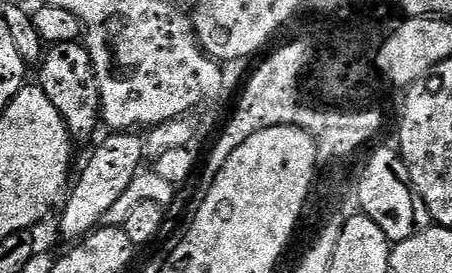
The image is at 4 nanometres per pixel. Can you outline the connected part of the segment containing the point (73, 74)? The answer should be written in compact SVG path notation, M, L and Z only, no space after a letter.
M83 42L58 43L47 48L38 67L38 86L46 93L46 97L50 97L50 105L58 109L69 136L76 141L90 138L95 133L96 126L99 128L102 123L100 90L92 57L93 52Z

